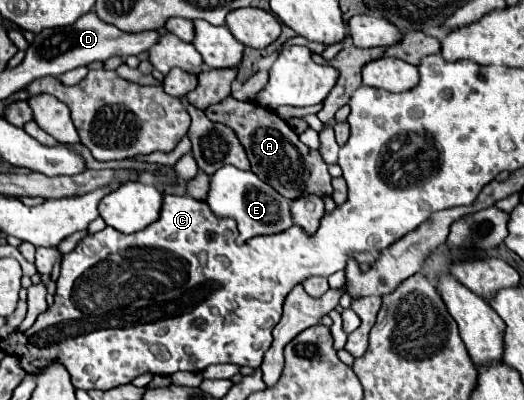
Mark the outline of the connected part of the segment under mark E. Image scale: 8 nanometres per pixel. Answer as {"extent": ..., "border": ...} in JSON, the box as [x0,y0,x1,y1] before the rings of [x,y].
{"extent":[207,165,293,243],"border":[[[223,165],[213,175],[209,175],[207,205],[217,217],[233,217],[237,221],[239,243],[245,243],[247,239],[257,235],[281,233],[293,223],[289,213],[289,201],[283,195],[279,195],[265,181],[259,181],[259,177],[253,171],[241,171],[233,165]]]}

